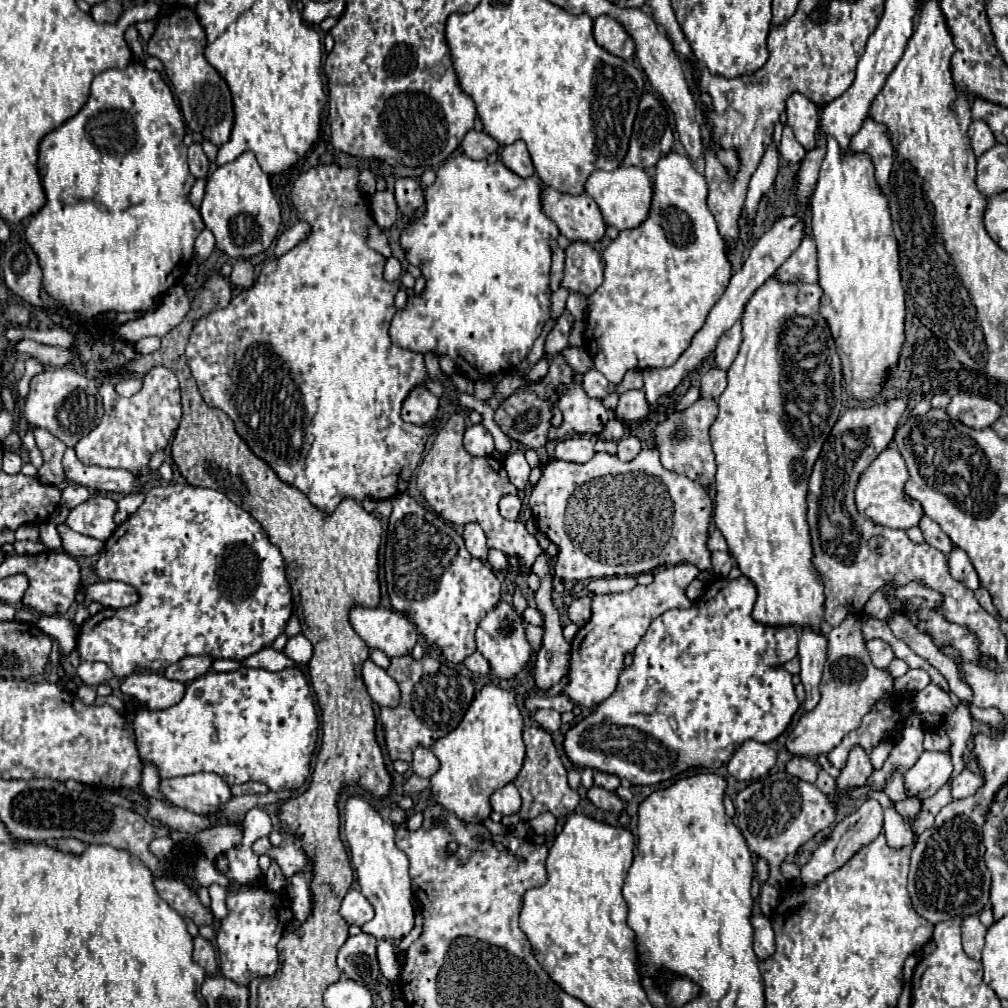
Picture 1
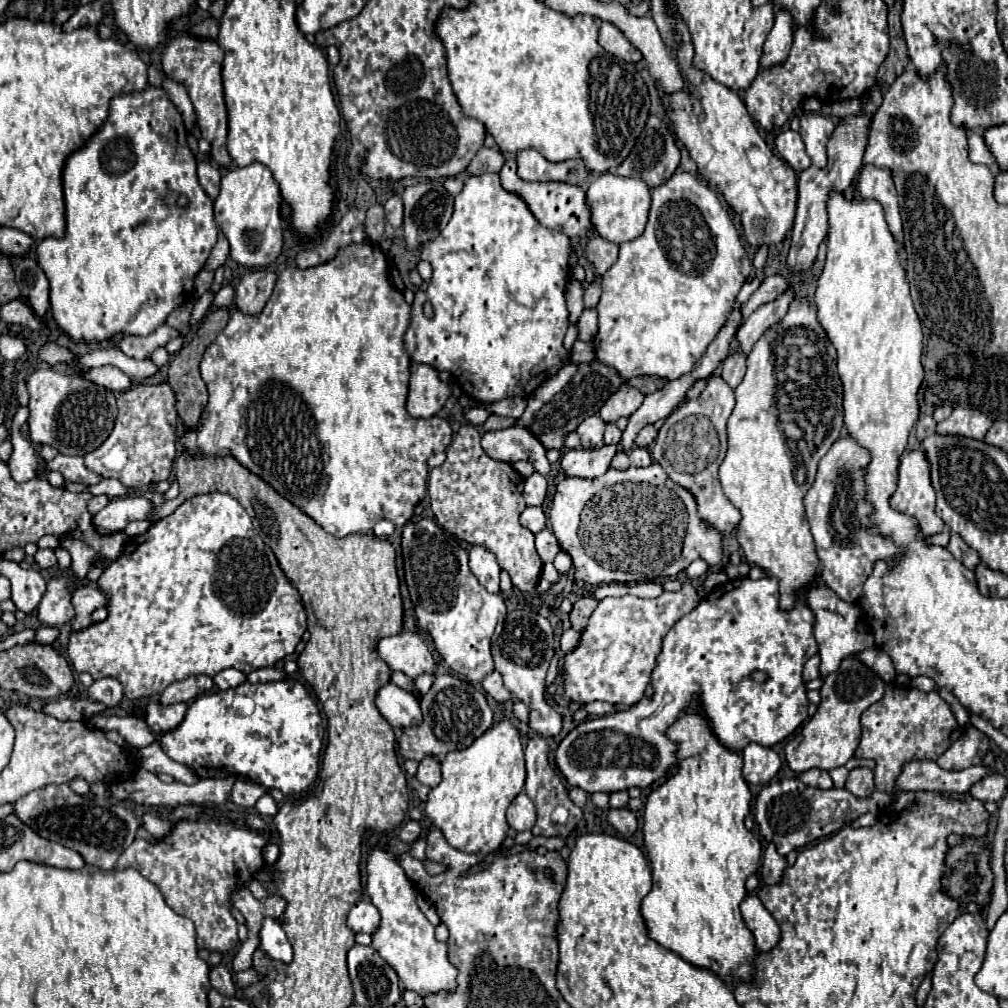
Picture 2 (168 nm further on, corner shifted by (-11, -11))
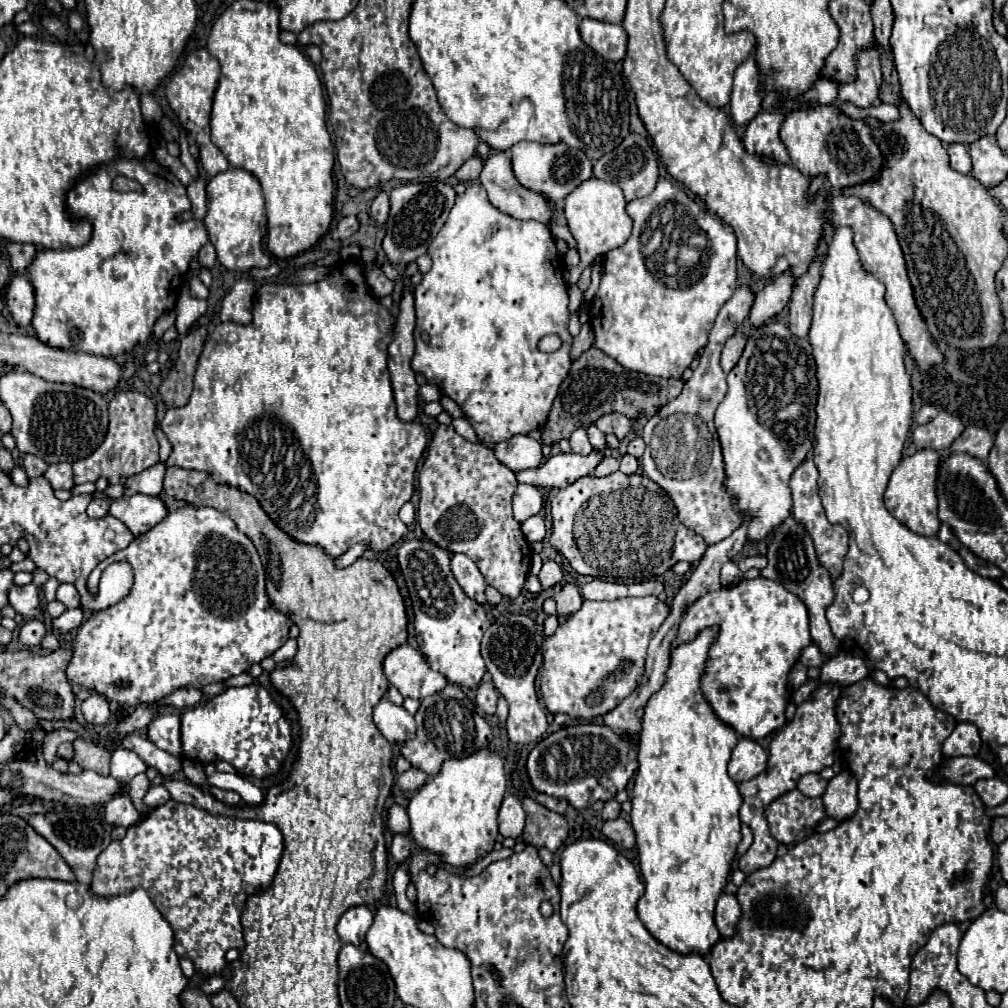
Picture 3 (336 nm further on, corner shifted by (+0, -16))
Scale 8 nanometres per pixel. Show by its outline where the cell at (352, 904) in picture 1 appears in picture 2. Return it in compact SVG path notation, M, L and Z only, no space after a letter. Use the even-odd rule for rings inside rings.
M359 901L351 907L349 917L347 917L347 925L355 931L355 933L369 933L373 935L379 927L379 911L369 903L369 901Z

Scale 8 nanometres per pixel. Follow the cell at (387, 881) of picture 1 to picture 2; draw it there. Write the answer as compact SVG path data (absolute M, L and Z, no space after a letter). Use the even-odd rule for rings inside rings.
M371 847L367 853L367 895L381 913L381 925L373 933L375 951L397 971L401 985L419 995L455 989L455 967L447 959L447 945L435 939L435 927L417 907L417 893L407 879L397 857L383 849Z

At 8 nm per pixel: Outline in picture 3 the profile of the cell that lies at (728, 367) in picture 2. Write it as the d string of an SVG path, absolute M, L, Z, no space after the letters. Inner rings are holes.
M740 332L726 340L726 346L722 350L722 368L724 368L724 372L730 372L736 366L738 358L742 356L744 346L746 346L746 336L740 334Z

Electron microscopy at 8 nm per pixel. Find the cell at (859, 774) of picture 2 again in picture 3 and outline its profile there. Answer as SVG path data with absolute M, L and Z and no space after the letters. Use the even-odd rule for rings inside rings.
M850 772L836 774L828 782L828 788L822 796L826 814L838 822L852 816L852 812L856 812L856 808L858 808L856 792L858 792L858 784Z

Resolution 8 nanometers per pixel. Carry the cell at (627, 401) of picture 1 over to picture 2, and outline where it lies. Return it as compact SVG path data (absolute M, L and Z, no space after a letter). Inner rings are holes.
M645 425L645 427L639 431L639 435L637 435L637 439L635 439L635 445L637 445L637 447L649 447L649 445L655 441L655 437L657 437L655 425Z

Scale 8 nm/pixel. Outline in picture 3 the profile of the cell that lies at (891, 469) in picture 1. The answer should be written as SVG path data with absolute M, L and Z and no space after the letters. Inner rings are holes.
M918 450L914 456L902 458L902 462L894 470L890 484L886 488L886 494L884 494L888 512L920 536L936 536L940 530L936 480L938 480L938 468L940 468L942 460L944 460L944 456L936 450Z

